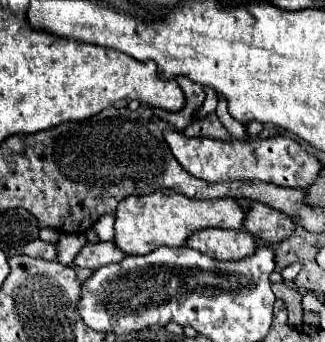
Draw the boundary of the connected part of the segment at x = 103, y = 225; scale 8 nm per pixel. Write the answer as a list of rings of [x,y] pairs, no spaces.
[[[112,215],[100,217],[98,223],[94,225],[94,231],[100,241],[112,241],[114,239],[114,217]]]

